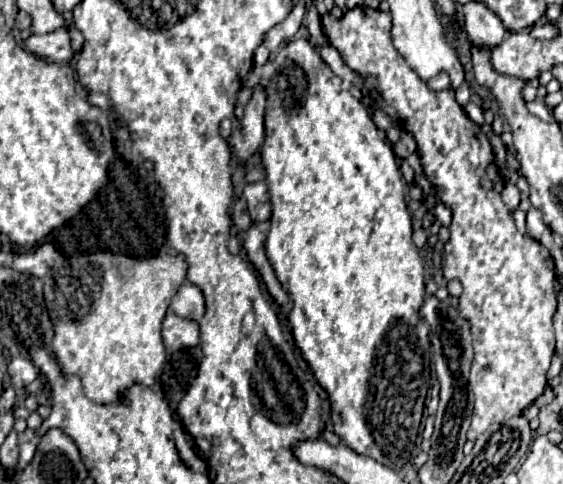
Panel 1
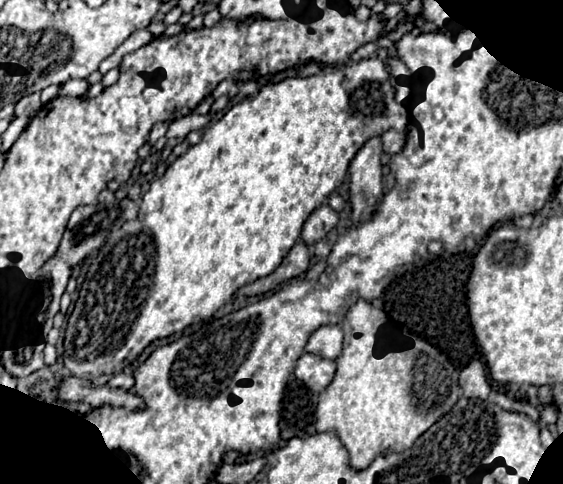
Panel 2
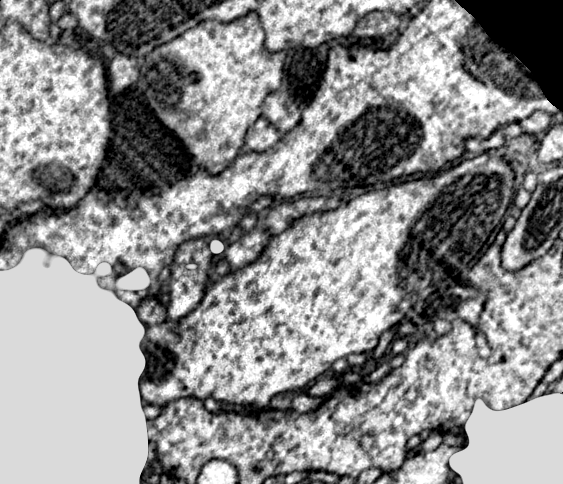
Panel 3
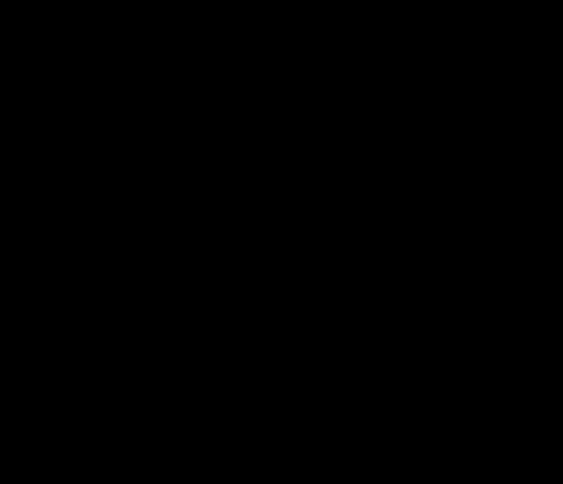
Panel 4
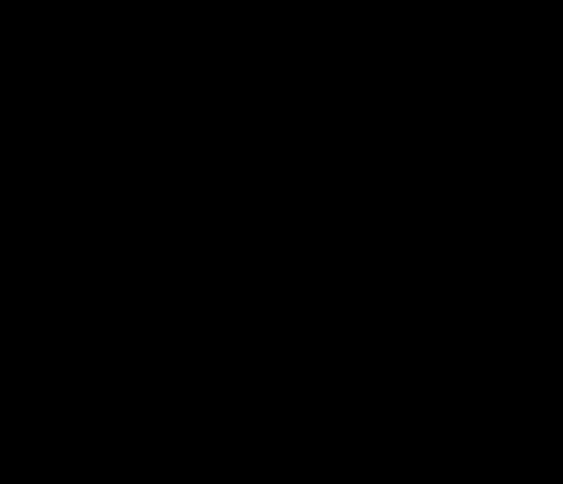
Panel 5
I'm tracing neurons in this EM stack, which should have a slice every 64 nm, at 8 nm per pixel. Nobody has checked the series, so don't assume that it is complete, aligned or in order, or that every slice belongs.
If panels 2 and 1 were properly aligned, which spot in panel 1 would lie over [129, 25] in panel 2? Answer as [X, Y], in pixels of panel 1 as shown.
[526, 143]

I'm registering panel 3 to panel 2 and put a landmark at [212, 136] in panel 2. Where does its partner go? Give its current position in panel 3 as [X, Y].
[325, 361]

